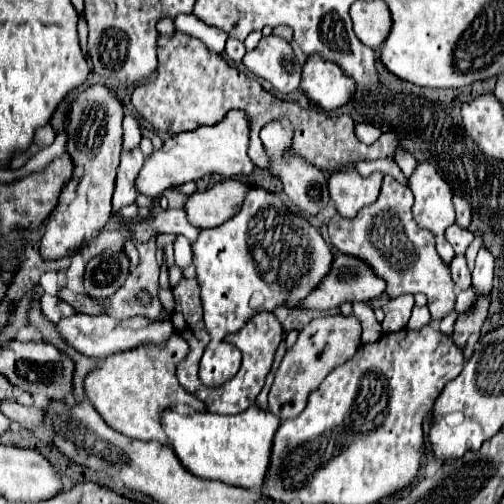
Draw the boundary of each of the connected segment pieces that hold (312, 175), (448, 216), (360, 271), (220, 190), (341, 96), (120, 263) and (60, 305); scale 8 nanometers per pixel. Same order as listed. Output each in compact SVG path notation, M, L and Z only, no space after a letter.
M277 119L277 121L269 121L263 129L261 129L261 141L263 141L263 149L267 151L269 157L269 173L273 177L279 177L283 183L283 191L289 195L289 199L299 207L299 211L303 215L317 215L327 203L329 203L329 191L327 191L327 175L325 171L317 169L315 165L307 163L305 159L299 159L293 151L293 125L287 119Z
M428 161L419 163L408 179L409 189L415 195L415 205L413 205L413 215L415 221L419 223L419 227L429 229L435 239L437 239L437 253L443 259L443 263L451 265L451 259L455 257L451 245L445 241L445 229L449 225L455 223L455 215L453 215L453 201L451 201L451 187L445 183L445 179L437 173L437 167Z
M337 253L329 275L327 275L327 277L323 279L323 283L303 301L303 305L305 305L305 307L311 307L311 309L327 311L327 309L339 307L339 305L343 305L343 303L369 301L371 297L377 297L377 295L383 293L383 291L385 291L385 281L377 279L369 265L365 265L361 259L349 257L349 255L345 255L345 253Z
M227 179L215 183L207 191L189 195L185 201L185 213L189 223L199 229L211 229L225 223L239 211L247 189L247 183Z
M311 55L303 65L301 91L319 107L331 111L351 99L355 83L333 61Z
M105 251L93 257L83 273L83 293L97 299L111 297L129 275L129 257L125 251Z
M43 293L39 297L39 307L41 307L41 313L45 315L45 319L49 319L51 323L57 323L75 313L65 301L59 301L57 295L47 295L47 293Z

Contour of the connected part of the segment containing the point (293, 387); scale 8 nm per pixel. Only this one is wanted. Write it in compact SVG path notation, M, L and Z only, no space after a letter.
M325 315L319 319L313 319L297 337L297 343L285 353L279 371L275 375L273 387L269 391L269 411L275 413L279 419L293 419L297 417L305 405L307 397L321 381L343 361L351 359L355 351L361 345L361 323L355 315Z

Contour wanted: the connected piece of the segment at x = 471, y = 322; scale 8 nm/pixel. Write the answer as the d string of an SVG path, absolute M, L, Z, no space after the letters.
M481 297L479 305L475 305L469 313L461 313L455 323L453 343L463 351L465 359L473 355L473 347L479 341L481 325L487 319L487 309L489 309L489 297Z

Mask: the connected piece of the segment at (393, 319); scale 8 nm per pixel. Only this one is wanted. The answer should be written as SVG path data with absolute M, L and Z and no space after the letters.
M401 295L395 299L389 299L383 305L385 311L385 321L383 321L383 331L385 333L395 333L399 329L405 329L409 317L411 317L411 309L413 309L413 295Z

